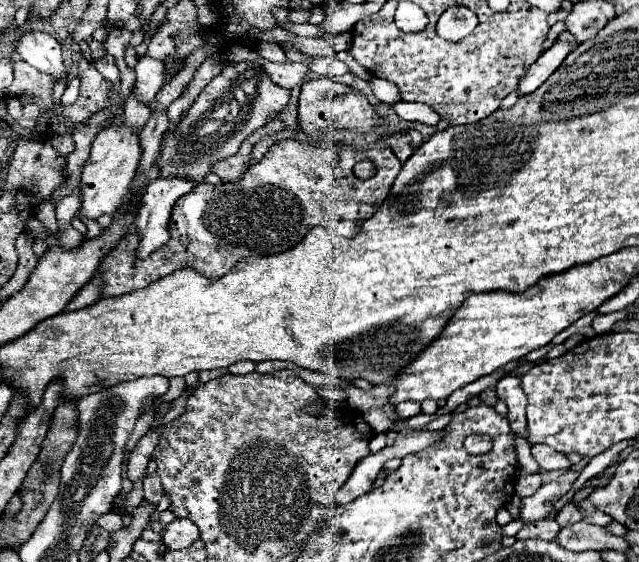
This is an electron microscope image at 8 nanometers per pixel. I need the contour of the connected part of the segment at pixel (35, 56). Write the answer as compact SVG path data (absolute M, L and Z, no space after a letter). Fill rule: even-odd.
M27 30L17 40L17 54L21 56L21 60L41 72L53 74L57 80L65 78L65 64L61 52L61 44L51 34L39 30Z

